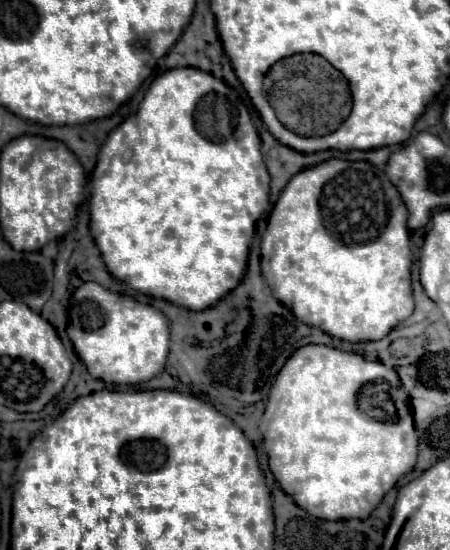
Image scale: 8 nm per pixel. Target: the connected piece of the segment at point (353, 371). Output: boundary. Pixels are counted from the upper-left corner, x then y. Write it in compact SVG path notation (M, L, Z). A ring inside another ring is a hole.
M308 344L298 348L288 360L286 366L278 372L274 386L272 386L272 394L278 398L276 404L276 412L272 416L272 420L268 422L268 430L264 434L264 448L268 452L268 464L272 474L276 476L276 480L280 482L282 490L286 494L290 494L294 498L294 502L304 508L308 514L322 518L322 520L350 520L350 518L366 518L376 504L382 500L382 496L394 488L394 484L408 474L414 464L416 464L418 455L419 435L412 420L412 408L410 408L410 398L406 394L406 390L402 388L402 382L394 368L387 368L379 361L367 360L364 356L354 352L344 352L338 348L330 348L330 346L318 346L318 344ZM364 384L368 384L366 388L366 396L360 396Z

